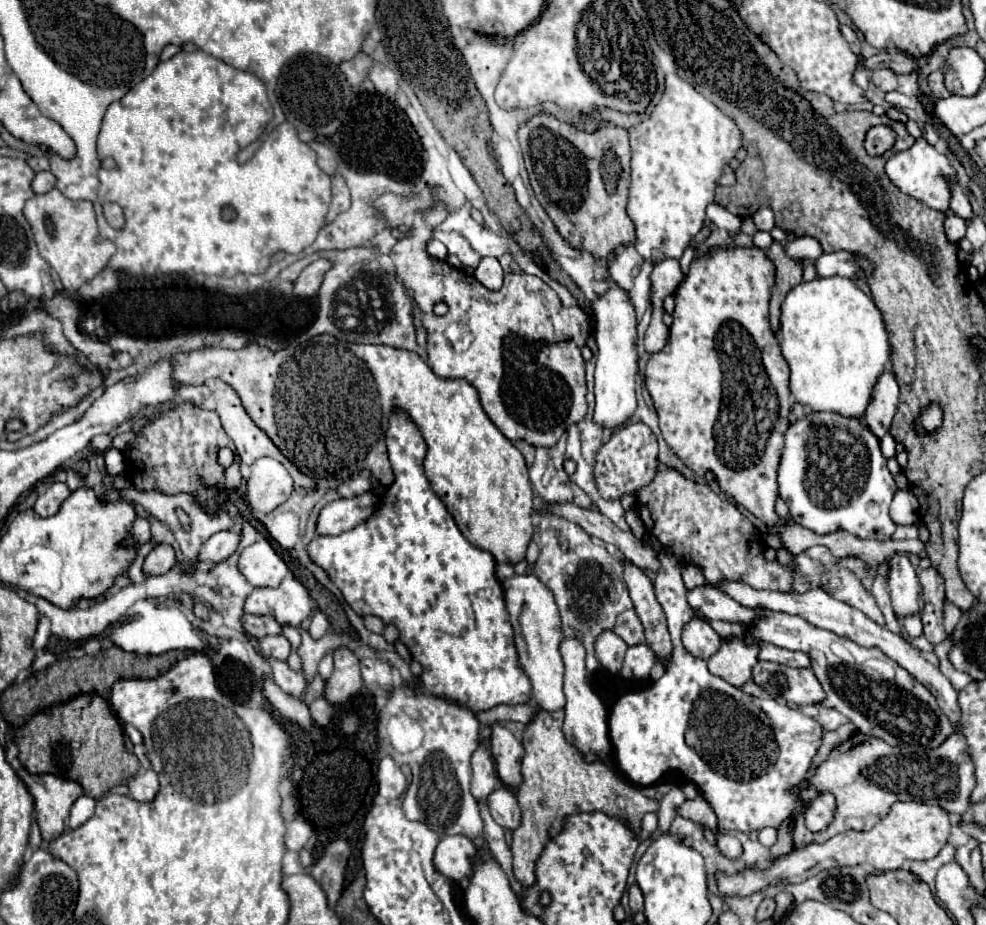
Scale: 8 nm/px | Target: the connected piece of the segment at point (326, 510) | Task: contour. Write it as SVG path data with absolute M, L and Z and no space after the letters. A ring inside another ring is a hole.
M367 492L363 496L353 496L353 498L339 498L333 500L331 504L323 506L317 518L317 534L325 536L337 536L341 532L347 532L355 528L357 524L365 522L377 508L377 498L375 494Z

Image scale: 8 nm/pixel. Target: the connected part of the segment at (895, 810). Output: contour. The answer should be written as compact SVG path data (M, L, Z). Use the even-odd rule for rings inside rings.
M895 802L891 812L879 820L879 824L869 832L841 832L829 838L823 844L807 844L803 848L793 848L789 854L775 858L767 868L743 868L737 874L721 874L717 872L717 888L721 896L737 896L745 898L755 892L761 892L769 886L777 884L799 884L827 868L839 866L855 866L855 864L871 864L881 872L905 868L907 862L913 860L929 860L939 854L939 850L949 840L951 822L949 814L939 806L917 804L917 802Z

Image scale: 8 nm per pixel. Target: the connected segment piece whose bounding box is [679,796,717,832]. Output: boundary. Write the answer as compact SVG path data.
M697 796L695 800L687 800L681 808L679 808L679 814L683 818L689 818L693 822L699 822L707 828L711 828L713 832L717 830L717 818L715 818L715 812L713 808L709 806L709 802L701 796Z

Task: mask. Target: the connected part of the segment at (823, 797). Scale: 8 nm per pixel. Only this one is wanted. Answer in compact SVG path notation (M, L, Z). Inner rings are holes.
M821 792L809 806L809 830L821 832L833 822L835 814L835 796L829 792Z

